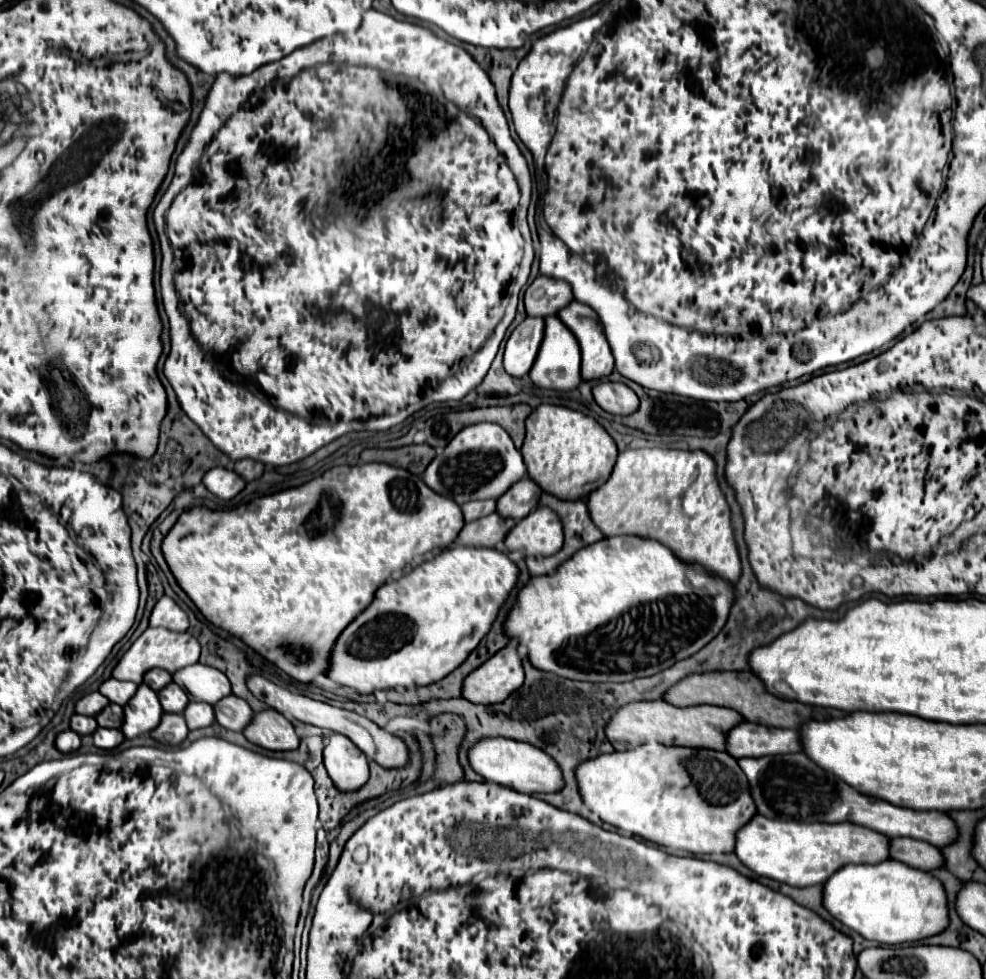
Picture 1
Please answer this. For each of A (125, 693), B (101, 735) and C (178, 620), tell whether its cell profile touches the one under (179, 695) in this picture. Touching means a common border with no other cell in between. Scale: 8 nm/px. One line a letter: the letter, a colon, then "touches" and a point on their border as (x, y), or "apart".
A: apart
B: apart
C: apart

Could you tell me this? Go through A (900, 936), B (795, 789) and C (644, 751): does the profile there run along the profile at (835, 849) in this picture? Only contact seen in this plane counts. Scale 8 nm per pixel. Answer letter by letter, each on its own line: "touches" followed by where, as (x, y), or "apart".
A: touches (856, 864)
B: touches (826, 822)
C: touches (741, 828)

